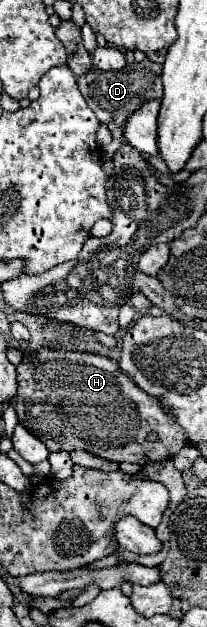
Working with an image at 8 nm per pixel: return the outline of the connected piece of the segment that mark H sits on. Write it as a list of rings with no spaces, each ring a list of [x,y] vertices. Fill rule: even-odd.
[[[40,347],[38,351],[24,355],[18,371],[18,393],[16,393],[16,415],[18,423],[24,425],[34,437],[38,437],[48,451],[72,451],[88,449],[88,453],[98,455],[114,463],[138,463],[144,461],[166,461],[172,459],[188,441],[180,433],[176,421],[164,413],[164,407],[156,403],[148,393],[134,385],[128,379],[116,361],[88,351],[72,351],[64,347]],[[154,433],[156,441],[148,441],[148,435]]]

